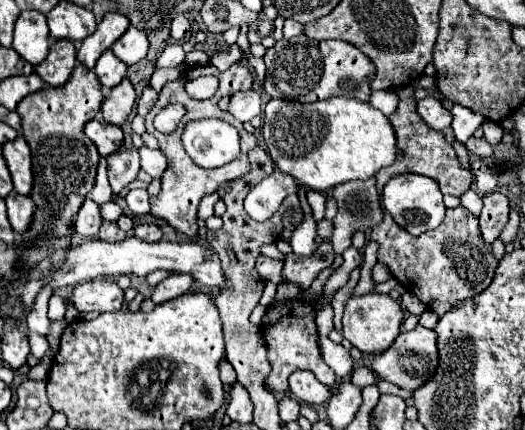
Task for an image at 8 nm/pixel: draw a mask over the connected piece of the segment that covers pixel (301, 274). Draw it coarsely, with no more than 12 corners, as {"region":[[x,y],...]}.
{"region":[[332,220],[318,222],[322,238],[312,258],[290,254],[284,260],[284,282],[308,288],[334,262]]}

